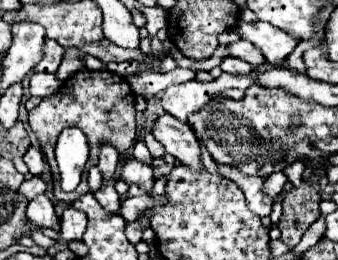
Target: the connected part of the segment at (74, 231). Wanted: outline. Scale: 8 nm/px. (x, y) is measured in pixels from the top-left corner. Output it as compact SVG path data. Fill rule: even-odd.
M71 206L65 208L61 216L61 240L63 242L81 240L85 228L87 228L87 216L77 208L71 208Z

